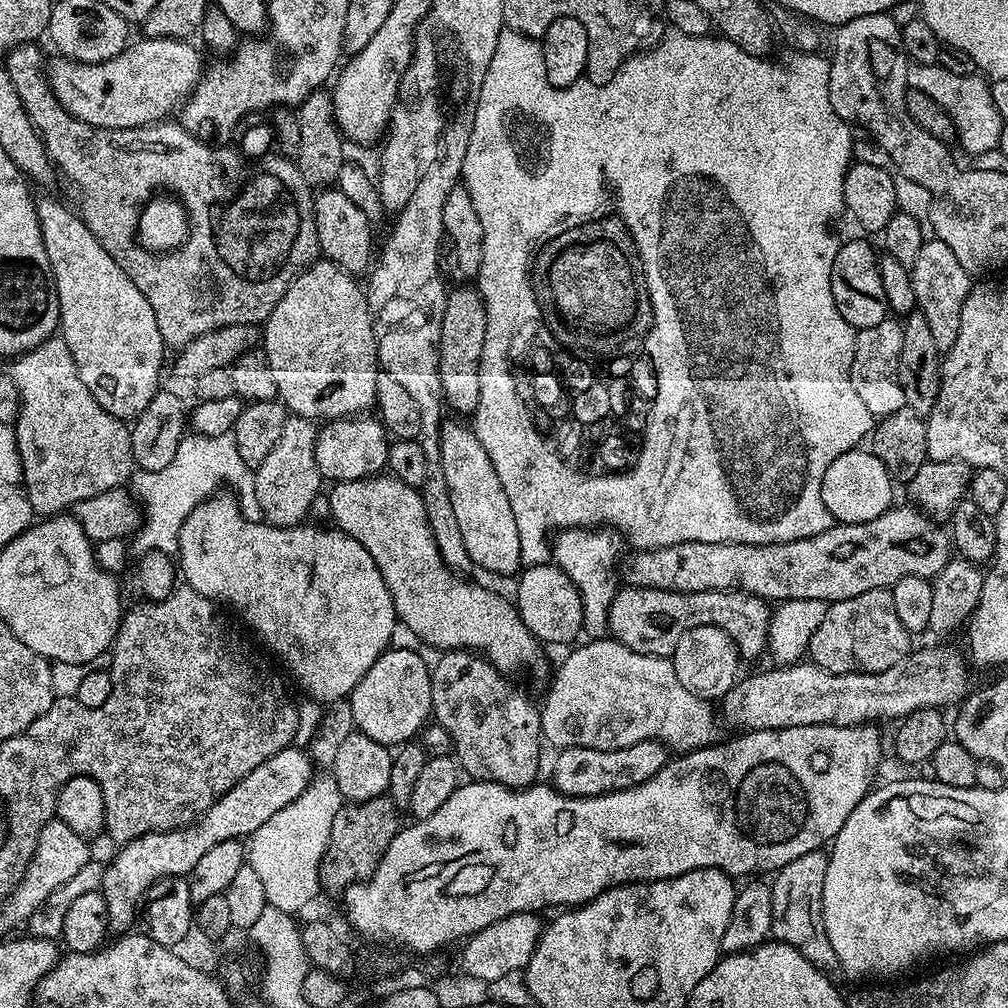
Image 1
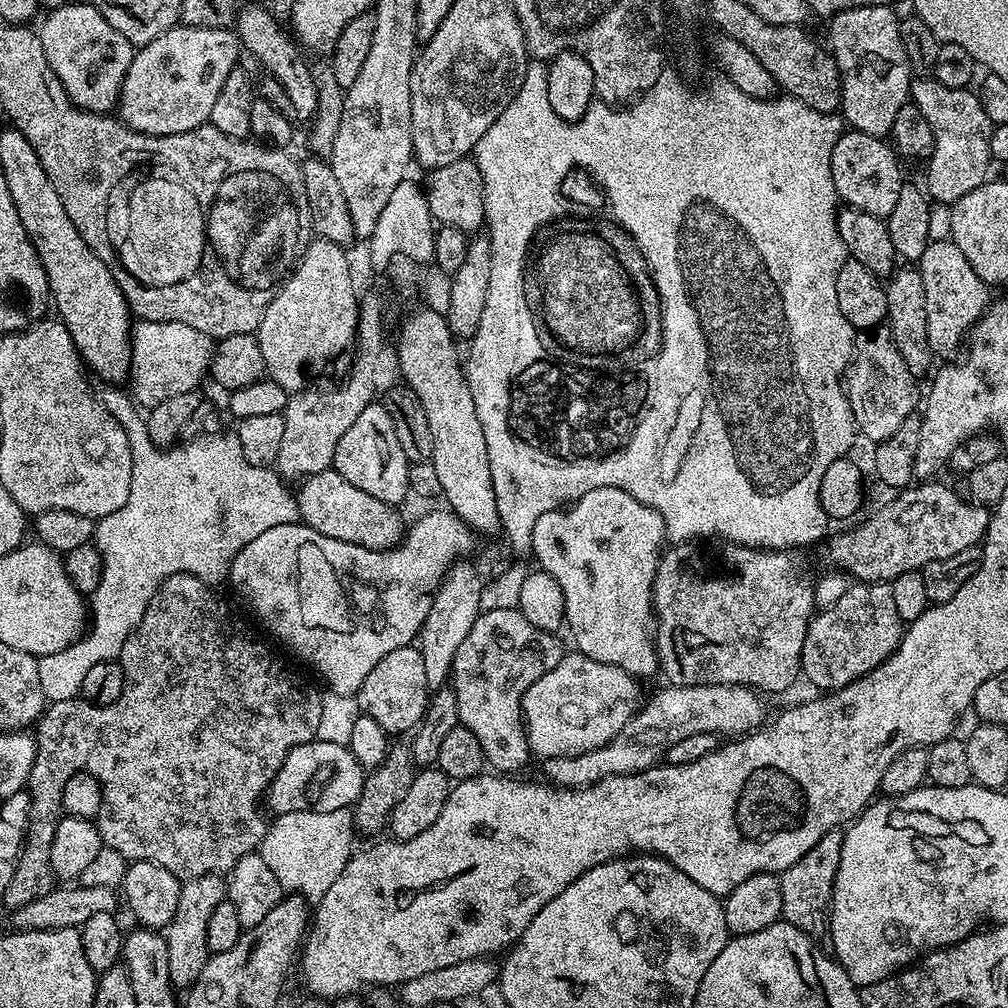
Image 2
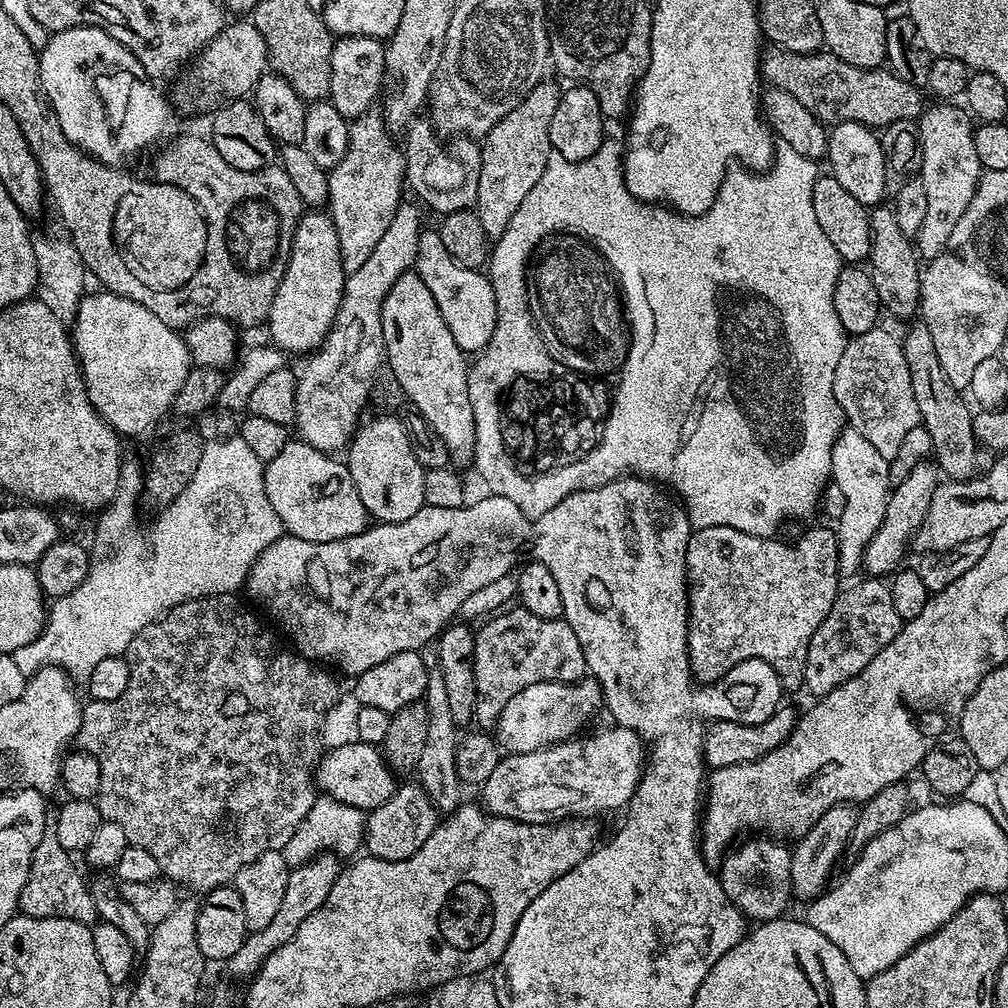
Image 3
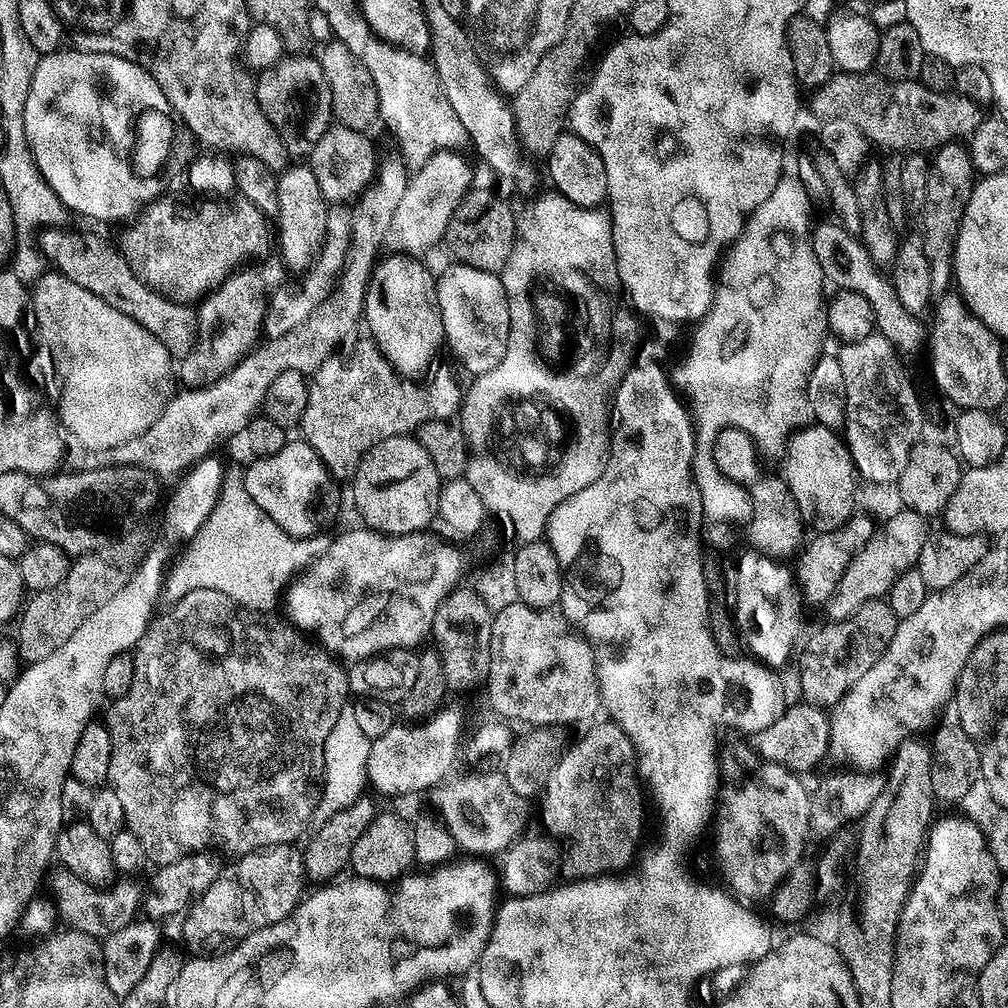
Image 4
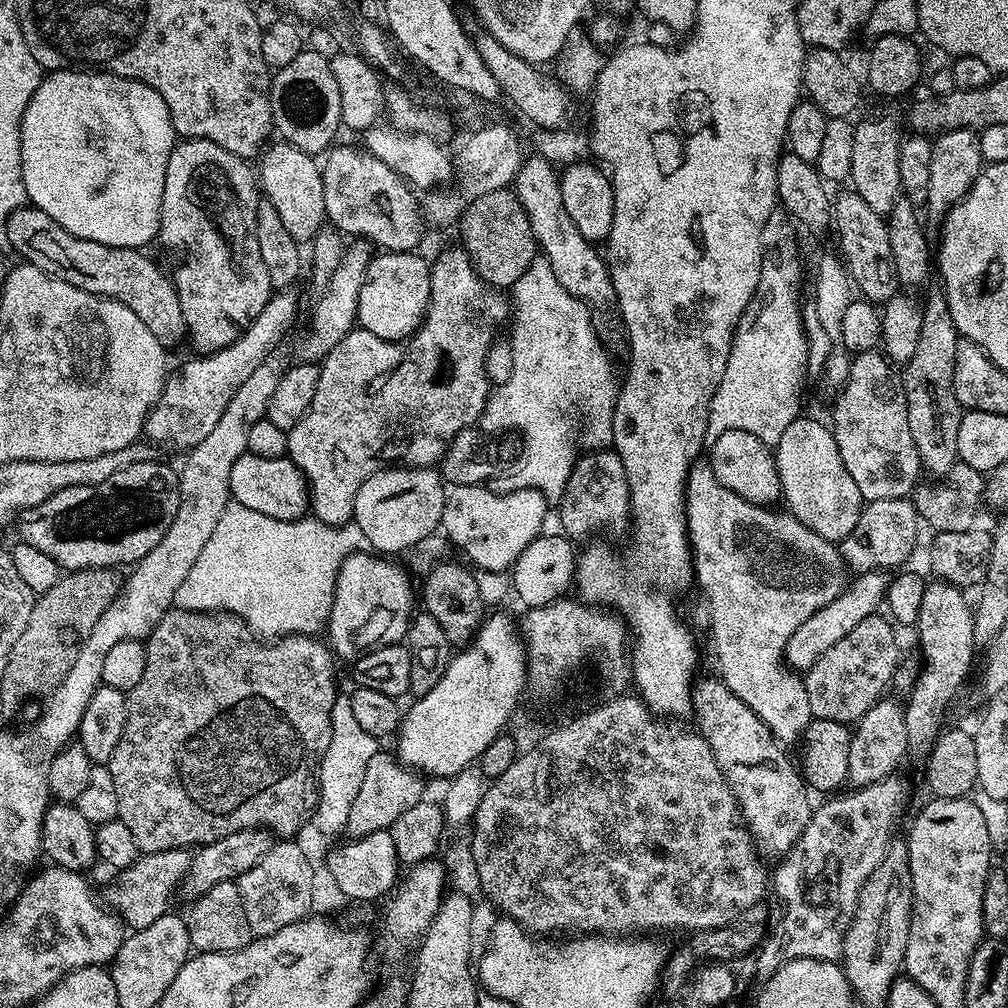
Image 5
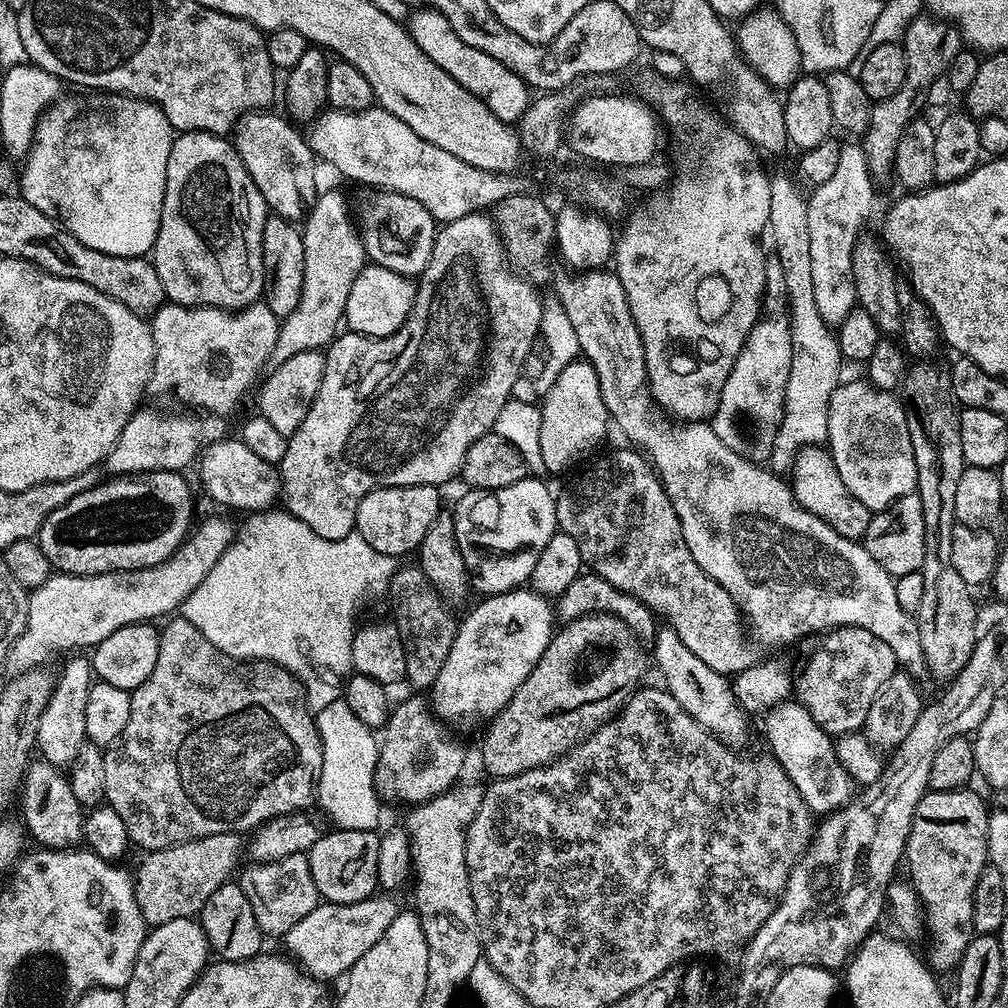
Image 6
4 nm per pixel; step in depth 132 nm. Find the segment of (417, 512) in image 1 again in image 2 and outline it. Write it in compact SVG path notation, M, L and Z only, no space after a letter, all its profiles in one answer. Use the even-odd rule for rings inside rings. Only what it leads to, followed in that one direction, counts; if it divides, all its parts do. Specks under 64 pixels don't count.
M335 470L306 476L299 481L297 488L300 489L295 489L294 495L296 505L300 507L300 520L309 524L314 530L318 530L318 534L326 534L326 538L338 538L351 544L361 544L367 548L385 549L396 547L406 531L406 524L400 521L400 516L396 513L399 511L393 505L378 502L378 498L373 498L371 494L358 490L358 486L346 482L346 478L342 478L342 474L338 474Z

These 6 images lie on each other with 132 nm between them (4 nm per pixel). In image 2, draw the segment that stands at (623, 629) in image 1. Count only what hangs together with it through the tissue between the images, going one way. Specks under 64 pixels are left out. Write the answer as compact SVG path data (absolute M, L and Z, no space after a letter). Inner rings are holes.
M676 542L661 555L656 567L656 577L652 587L652 610L656 618L656 658L659 671L669 685L674 688L694 686L695 684L742 684L755 688L761 693L784 692L797 679L801 679L800 659L802 658L802 642L806 642L808 623L817 611L816 590L813 577L808 577L800 569L793 553L788 550L765 550L754 548L751 544L734 544L731 542L716 542L713 548L696 548L692 542Z

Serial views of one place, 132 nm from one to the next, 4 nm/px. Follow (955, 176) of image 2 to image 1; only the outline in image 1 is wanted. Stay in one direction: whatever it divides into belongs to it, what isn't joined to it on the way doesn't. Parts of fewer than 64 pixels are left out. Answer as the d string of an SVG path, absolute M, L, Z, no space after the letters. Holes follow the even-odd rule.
M912 64L908 70L908 87L930 94L956 127L958 144L972 156L984 156L998 149L998 134L1006 121L998 114L998 106L992 97L992 85L980 74L952 74L940 64Z

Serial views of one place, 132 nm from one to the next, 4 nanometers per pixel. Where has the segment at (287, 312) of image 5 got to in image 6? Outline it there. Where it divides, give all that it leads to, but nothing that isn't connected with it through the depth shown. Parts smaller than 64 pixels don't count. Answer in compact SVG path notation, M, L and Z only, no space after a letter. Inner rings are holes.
M138 410L122 426L118 442L108 452L102 462L113 477L134 476L142 472L182 472L185 467L197 459L200 452L200 438L197 424L180 416L162 416L158 412Z

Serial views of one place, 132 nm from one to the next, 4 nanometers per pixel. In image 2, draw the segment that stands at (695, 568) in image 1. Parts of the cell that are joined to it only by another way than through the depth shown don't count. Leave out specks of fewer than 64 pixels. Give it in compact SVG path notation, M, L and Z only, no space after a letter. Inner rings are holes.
M924 482L903 489L857 528L833 535L827 541L828 560L832 563L829 565L857 581L883 584L898 578L898 574L919 572L930 562L977 547L988 532L989 509L936 483Z

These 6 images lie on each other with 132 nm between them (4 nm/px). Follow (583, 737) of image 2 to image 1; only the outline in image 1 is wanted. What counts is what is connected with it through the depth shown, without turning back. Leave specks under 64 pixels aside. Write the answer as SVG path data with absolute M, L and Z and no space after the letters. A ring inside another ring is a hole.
M596 638L588 643L592 644L573 647L573 652L561 662L540 708L540 731L543 739L553 744L553 749L586 746L594 750L618 750L634 746L634 742L657 740L673 753L683 754L717 743L713 705L690 694L678 682L669 657L638 654L638 650L630 650L630 646L622 646L611 638Z

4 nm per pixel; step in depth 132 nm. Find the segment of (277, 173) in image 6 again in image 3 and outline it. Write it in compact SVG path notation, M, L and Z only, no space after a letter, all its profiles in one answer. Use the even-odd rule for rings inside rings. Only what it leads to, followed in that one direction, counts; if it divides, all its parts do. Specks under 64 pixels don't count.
M324 210L305 211L296 224L288 265L268 311L267 339L285 354L315 352L328 337L338 314L345 279L338 230L334 230L331 215Z

